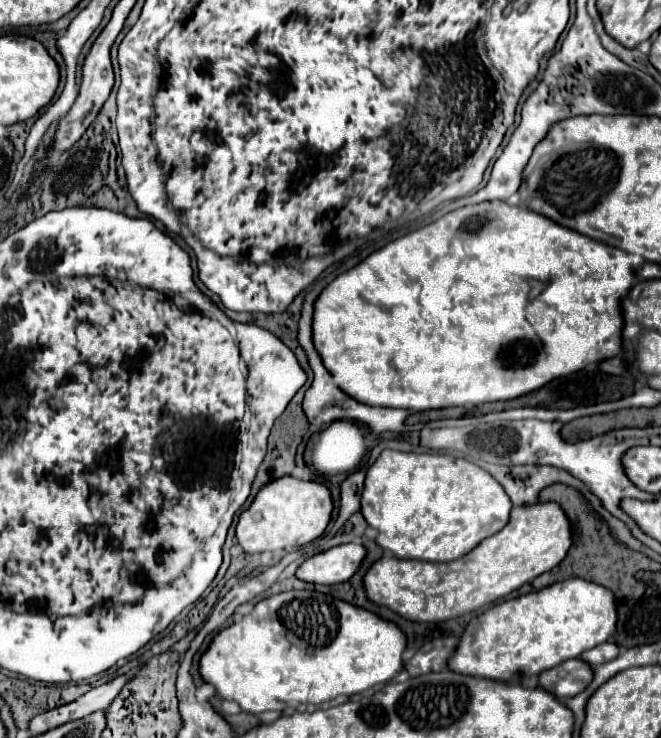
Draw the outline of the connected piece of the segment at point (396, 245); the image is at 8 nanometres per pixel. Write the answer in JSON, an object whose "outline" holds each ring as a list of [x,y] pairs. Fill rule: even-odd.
{"outline":[[[488,201],[488,203],[476,203],[466,205],[462,209],[450,211],[438,221],[420,227],[412,231],[410,235],[404,235],[380,251],[366,257],[360,265],[354,269],[338,275],[316,299],[314,303],[314,347],[320,353],[326,369],[334,375],[338,387],[346,391],[350,397],[358,399],[360,403],[368,405],[380,405],[380,407],[400,407],[400,409],[440,409],[448,405],[462,405],[462,407],[474,407],[480,403],[490,401],[508,401],[522,397],[526,393],[532,393],[552,379],[566,377],[570,373],[582,371],[590,363],[600,363],[604,359],[616,357],[622,351],[622,327],[624,317],[620,303],[624,295],[630,293],[634,283],[634,269],[630,265],[628,253],[608,247],[606,243],[588,239],[586,235],[580,235],[578,231],[568,231],[566,227],[560,227],[558,223],[552,223],[552,219],[544,219],[544,215],[536,215],[536,211],[522,207],[522,205],[508,205],[506,201]],[[528,277],[548,281],[550,285],[546,291],[536,297],[534,301],[528,301],[530,287],[526,283]]]}

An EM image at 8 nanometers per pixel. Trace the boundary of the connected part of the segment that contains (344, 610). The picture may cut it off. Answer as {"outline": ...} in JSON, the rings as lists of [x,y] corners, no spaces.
{"outline":[[[286,591],[262,599],[242,621],[220,631],[200,659],[204,681],[212,683],[226,701],[236,701],[248,713],[320,705],[340,695],[356,695],[378,683],[392,681],[402,669],[406,635],[392,621],[320,591]]]}

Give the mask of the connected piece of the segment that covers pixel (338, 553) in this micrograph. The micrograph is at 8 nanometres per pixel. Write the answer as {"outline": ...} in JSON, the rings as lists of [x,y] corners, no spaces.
{"outline":[[[344,543],[322,551],[308,561],[304,561],[298,569],[298,579],[322,585],[336,585],[348,581],[366,557],[366,547],[356,543]]]}

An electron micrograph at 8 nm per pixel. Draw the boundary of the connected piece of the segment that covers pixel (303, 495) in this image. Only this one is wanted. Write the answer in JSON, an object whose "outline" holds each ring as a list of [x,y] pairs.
{"outline":[[[286,475],[270,481],[258,491],[250,509],[246,509],[238,519],[236,537],[246,553],[276,551],[276,549],[292,551],[300,545],[314,541],[324,533],[324,529],[330,523],[332,509],[334,503],[330,489],[326,485]]]}

